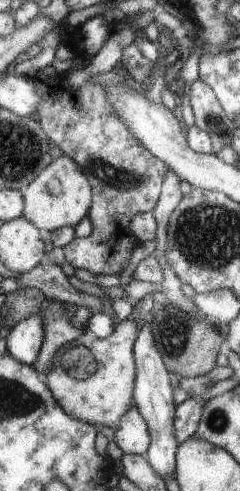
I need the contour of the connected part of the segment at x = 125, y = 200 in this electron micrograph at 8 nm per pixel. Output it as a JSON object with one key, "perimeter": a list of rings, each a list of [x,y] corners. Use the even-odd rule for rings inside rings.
{"perimeter":[[[43,72],[37,76],[35,89],[39,91],[43,103],[39,105],[36,118],[45,129],[50,141],[63,150],[64,155],[71,157],[83,169],[93,189],[93,206],[88,215],[93,223],[93,233],[89,237],[74,238],[64,248],[65,261],[73,269],[83,269],[95,276],[118,276],[134,253],[132,246],[137,246],[138,239],[130,231],[131,219],[144,212],[152,212],[158,203],[163,179],[167,173],[167,165],[157,156],[154,156],[147,147],[139,141],[133,132],[127,129],[123,121],[115,115],[111,103],[105,95],[105,85],[101,83],[87,83],[79,89],[69,91],[65,89],[65,76],[51,75],[47,77]]]}

